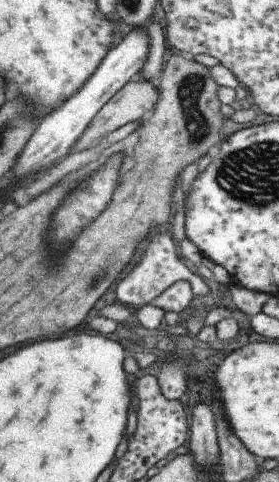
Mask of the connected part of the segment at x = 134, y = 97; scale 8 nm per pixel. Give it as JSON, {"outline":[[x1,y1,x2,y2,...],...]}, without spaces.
{"outline":[[138,74,130,79,124,86,121,86,101,107,87,124,84,132,72,146,72,152,78,152,85,148,98,144,102,136,110,134,112,130,120,128,127,122,138,120,144,117,144,112,152,110,157,101,157,88,155,80,145,80,138,77]]}

